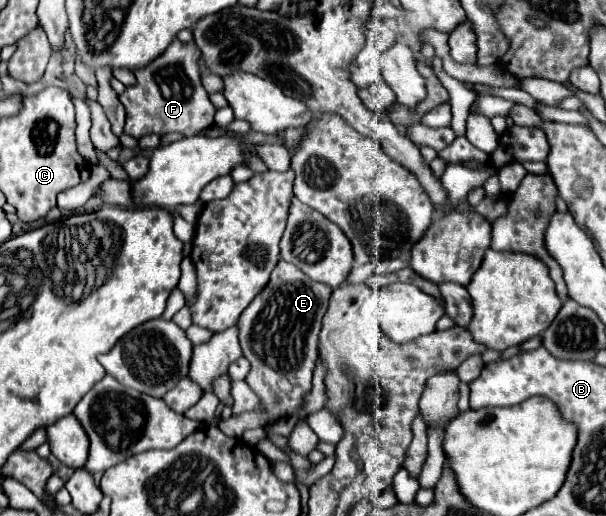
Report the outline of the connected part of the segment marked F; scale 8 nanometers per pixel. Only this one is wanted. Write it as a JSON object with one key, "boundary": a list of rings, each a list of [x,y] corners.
{"boundary":[[[174,38],[164,54],[152,60],[152,64],[138,68],[134,72],[136,84],[128,86],[120,94],[120,102],[126,108],[124,132],[134,138],[140,138],[144,134],[168,134],[168,132],[192,136],[208,126],[214,126],[216,108],[200,82],[198,60],[200,50],[196,48],[194,42],[180,42],[178,38]]]}

